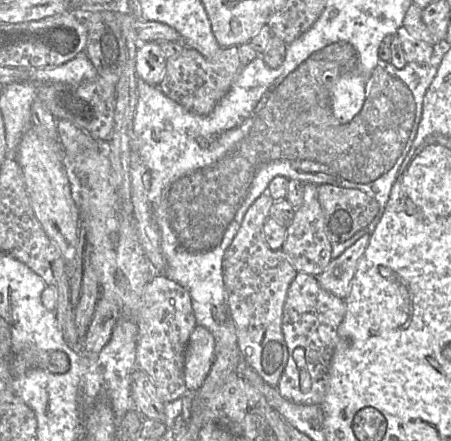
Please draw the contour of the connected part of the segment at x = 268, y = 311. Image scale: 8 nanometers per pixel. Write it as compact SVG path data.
M265 191L246 211L236 236L225 252L223 280L242 359L268 385L276 387L289 357L282 331L283 307L289 286L298 271L282 250L271 250L265 242L264 223L271 217L274 201Z

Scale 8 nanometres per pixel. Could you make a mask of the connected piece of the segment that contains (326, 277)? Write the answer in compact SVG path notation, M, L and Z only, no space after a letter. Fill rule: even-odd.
M366 232L339 257L332 258L327 268L316 277L324 290L345 300L355 275L358 261L368 246L370 236Z

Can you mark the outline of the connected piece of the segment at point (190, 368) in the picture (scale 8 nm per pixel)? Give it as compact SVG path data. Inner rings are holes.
M197 325L186 350L184 379L188 393L195 393L208 375L215 356L215 339L203 326Z

